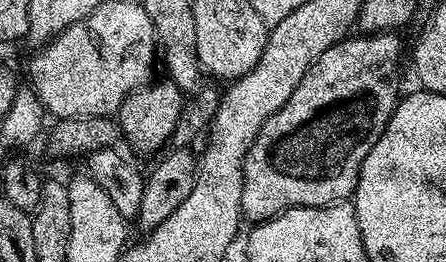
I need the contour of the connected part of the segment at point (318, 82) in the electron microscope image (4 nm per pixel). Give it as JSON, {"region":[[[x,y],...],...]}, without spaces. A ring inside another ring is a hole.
{"region":[[[381,31],[371,35],[349,35],[344,40],[334,43],[334,47],[322,51],[322,55],[310,67],[310,71],[306,71],[302,83],[298,83],[294,95],[290,95],[287,103],[277,113],[266,119],[266,123],[258,131],[252,146],[248,148],[248,154],[244,160],[244,182],[242,183],[240,212],[247,220],[249,217],[249,222],[268,221],[270,218],[286,212],[287,209],[335,205],[338,201],[349,200],[355,194],[362,163],[366,159],[366,155],[370,155],[370,147],[374,147],[374,143],[378,143],[386,123],[392,118],[392,112],[395,111],[396,102],[402,93],[402,90],[400,90],[400,41],[396,37],[399,36],[395,32]]]}

